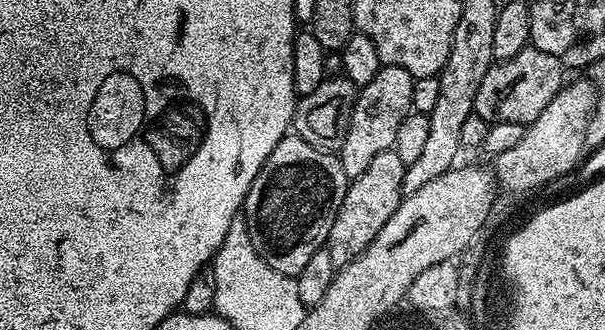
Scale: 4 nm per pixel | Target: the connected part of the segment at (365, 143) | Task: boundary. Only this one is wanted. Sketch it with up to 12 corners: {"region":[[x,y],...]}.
{"region":[[383,65],[358,88],[337,153],[348,180],[394,148],[415,76]]}

